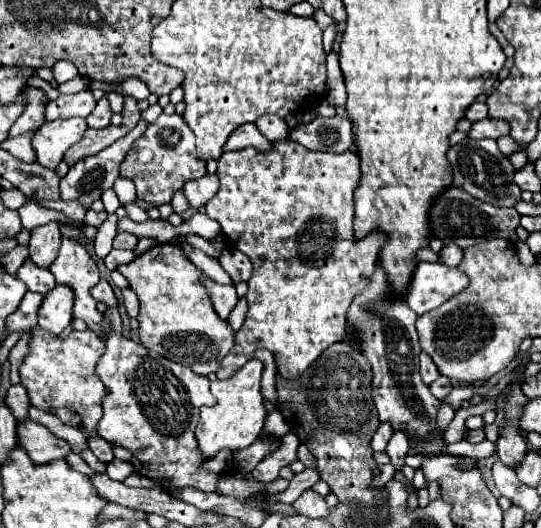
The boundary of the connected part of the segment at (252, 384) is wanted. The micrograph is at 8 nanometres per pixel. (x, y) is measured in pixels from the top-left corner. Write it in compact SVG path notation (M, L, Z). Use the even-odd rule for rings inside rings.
M250 359L242 369L238 369L230 379L214 379L212 381L212 395L216 397L216 403L212 407L200 409L200 423L196 429L196 439L200 443L202 453L216 455L222 449L228 451L240 451L252 441L258 439L264 421L266 421L266 407L260 393L260 379L262 379L264 363L258 359Z

